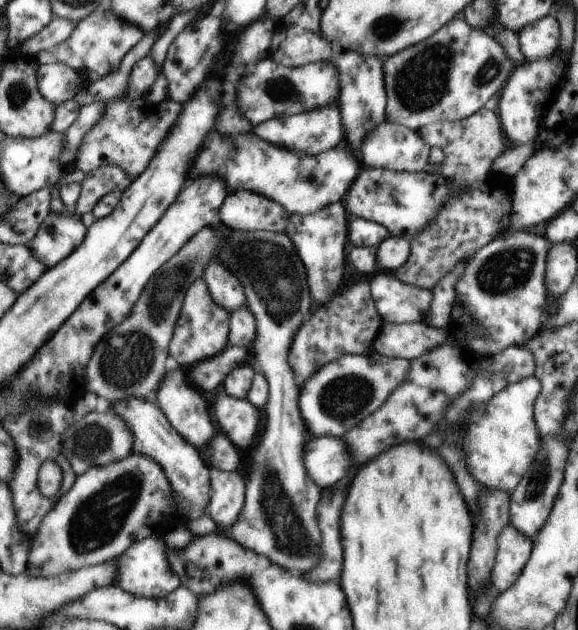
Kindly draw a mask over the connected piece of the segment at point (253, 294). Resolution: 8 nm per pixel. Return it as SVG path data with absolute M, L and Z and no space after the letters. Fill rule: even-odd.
M212 226L204 227L196 237L190 239L190 243L186 243L172 259L169 259L158 269L156 275L142 290L142 295L134 304L133 311L126 318L126 321L117 325L114 333L110 333L110 337L106 337L106 341L102 341L102 345L98 345L98 349L94 351L94 357L90 359L88 369L86 369L88 389L107 399L110 405L122 401L128 396L154 401L158 383L163 380L164 373L166 373L169 345L183 306L185 293L197 279L203 279L206 266L213 260L219 260L238 278L245 289L245 296L248 298L247 307L256 320L256 337L253 343L256 357L254 357L254 351L252 351L251 361L258 363L253 368L260 371L270 385L270 399L266 403L266 427L262 437L258 437L256 443L254 443L256 449L252 453L252 471L246 475L248 479L244 477L245 504L238 521L234 522L228 532L222 533L226 534L231 540L237 541L242 547L251 549L258 555L269 557L281 568L302 575L311 572L323 558L322 536L317 520L317 507L323 491L307 476L304 465L303 449L306 443L304 442L306 441L304 435L306 435L307 429L300 415L299 385L289 362L289 353L295 335L302 327L304 319L316 307L312 307L312 297L310 297L309 285L306 283L305 265L294 247L293 241L285 232L230 230L226 235L215 232Z

